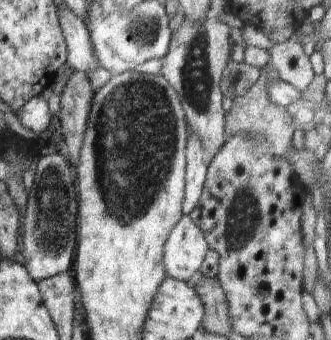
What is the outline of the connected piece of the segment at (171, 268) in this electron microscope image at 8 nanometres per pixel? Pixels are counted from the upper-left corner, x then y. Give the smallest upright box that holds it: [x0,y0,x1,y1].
[162,216,208,281]

